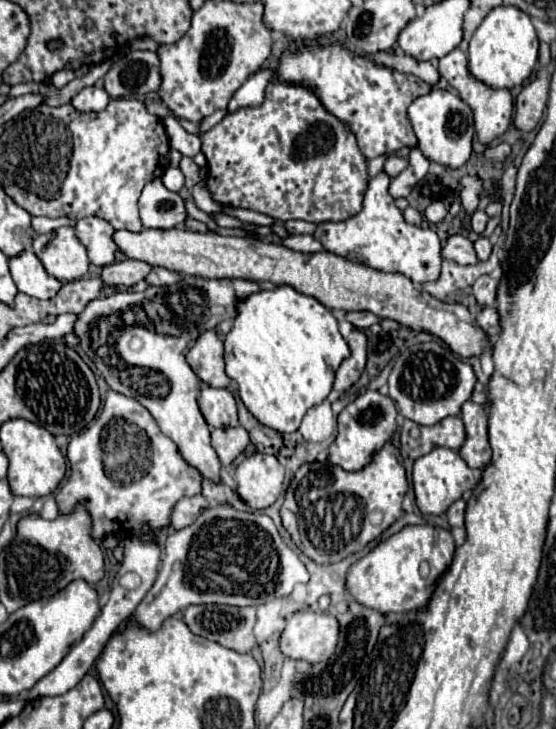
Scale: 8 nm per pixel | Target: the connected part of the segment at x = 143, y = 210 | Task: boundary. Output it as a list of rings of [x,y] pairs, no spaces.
[[[160,178],[148,182],[138,200],[140,220],[144,228],[154,230],[172,230],[180,228],[186,222],[184,200],[178,192],[168,190]]]

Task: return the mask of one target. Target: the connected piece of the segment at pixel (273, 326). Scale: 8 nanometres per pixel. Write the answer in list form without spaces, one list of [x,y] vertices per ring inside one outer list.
[[[290,286],[262,290],[240,302],[234,326],[224,340],[226,374],[238,382],[238,394],[244,406],[260,424],[282,434],[296,432],[304,414],[312,406],[318,406],[328,398],[328,394],[332,392],[336,370],[348,356],[348,342],[342,338],[338,320],[332,316],[332,312],[316,298],[306,296]]]

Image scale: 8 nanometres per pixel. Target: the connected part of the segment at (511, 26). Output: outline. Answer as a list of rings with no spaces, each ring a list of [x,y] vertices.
[[[516,6],[494,8],[470,38],[468,66],[474,78],[490,88],[522,86],[538,64],[538,36],[532,18]]]

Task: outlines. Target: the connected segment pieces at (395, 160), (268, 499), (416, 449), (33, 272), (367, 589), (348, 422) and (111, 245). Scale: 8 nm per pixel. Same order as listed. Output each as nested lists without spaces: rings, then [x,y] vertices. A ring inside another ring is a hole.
[[[392,156],[392,158],[388,158],[386,164],[384,164],[384,172],[386,172],[390,178],[396,178],[406,166],[408,166],[408,160],[406,160],[406,158]]]
[[[256,452],[240,462],[234,478],[242,500],[252,510],[262,510],[272,506],[280,496],[284,486],[284,468],[274,456]]]
[[[460,416],[444,418],[434,426],[420,426],[412,420],[404,420],[400,428],[402,452],[406,452],[412,460],[428,454],[436,446],[460,450],[464,440],[466,440],[466,430],[462,426]]]
[[[28,250],[18,258],[10,258],[10,272],[20,292],[40,300],[54,298],[58,290],[64,286],[58,278],[50,276],[44,270],[42,262],[36,258],[32,250]]]
[[[428,524],[406,526],[398,534],[380,542],[370,554],[360,558],[356,564],[352,564],[346,576],[346,586],[356,602],[362,602],[364,606],[374,608],[382,614],[426,610],[426,602],[430,602],[432,598],[432,588],[452,564],[454,554],[456,542],[448,530],[434,528]],[[420,562],[430,564],[428,578],[420,576]]]
[[[368,390],[362,396],[358,396],[354,402],[350,402],[340,414],[338,414],[338,436],[330,444],[330,456],[328,460],[334,466],[340,466],[346,472],[362,470],[370,464],[372,454],[384,448],[386,442],[392,440],[398,424],[396,424],[398,408],[396,402],[390,396],[384,396],[380,392]]]
[[[82,218],[76,224],[76,234],[88,250],[88,258],[94,266],[110,266],[116,262],[118,246],[114,242],[116,228],[102,218]]]

